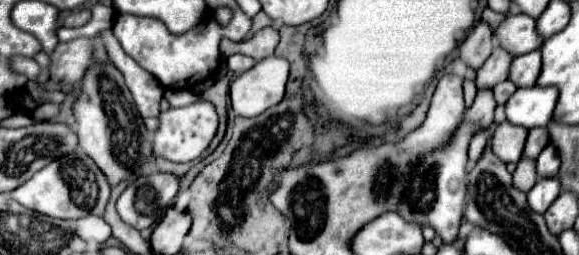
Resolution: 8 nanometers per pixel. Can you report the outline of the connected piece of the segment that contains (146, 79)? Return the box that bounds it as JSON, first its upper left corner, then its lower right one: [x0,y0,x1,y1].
[101,30,163,118]

